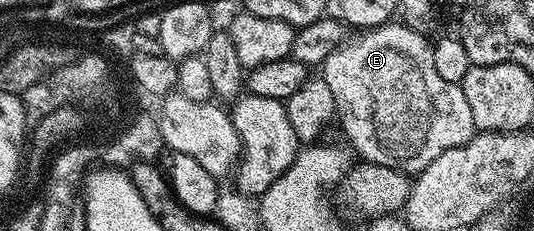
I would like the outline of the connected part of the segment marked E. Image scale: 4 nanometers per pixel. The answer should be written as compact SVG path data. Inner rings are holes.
M402 21L383 23L380 27L372 27L355 34L358 36L354 40L351 38L349 41L339 44L338 47L332 49L332 53L329 53L327 59L320 66L320 77L324 81L328 81L328 89L332 89L337 122L339 124L342 122L342 131L348 139L346 141L357 154L358 151L362 154L361 158L365 162L375 163L376 165L388 165L388 169L396 169L397 171L417 173L423 171L428 165L432 165L432 161L436 161L436 157L440 157L440 153L444 153L448 149L464 146L476 134L476 128L472 121L472 108L468 106L468 97L464 97L459 84L452 81L444 81L444 77L440 77L440 73L436 70L436 64L432 61L434 48L431 40L426 40L422 34L421 30L415 29Z

